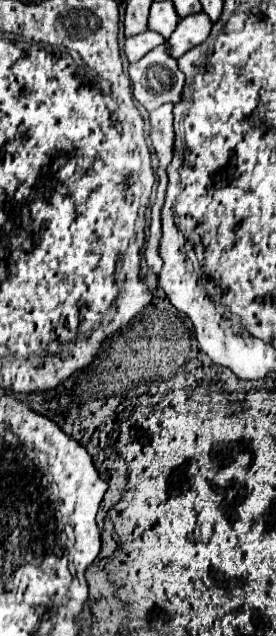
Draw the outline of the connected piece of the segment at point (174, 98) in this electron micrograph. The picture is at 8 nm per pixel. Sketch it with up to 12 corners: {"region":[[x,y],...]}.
{"region":[[166,46],[130,64],[132,96],[150,112],[180,102],[184,74]]}

